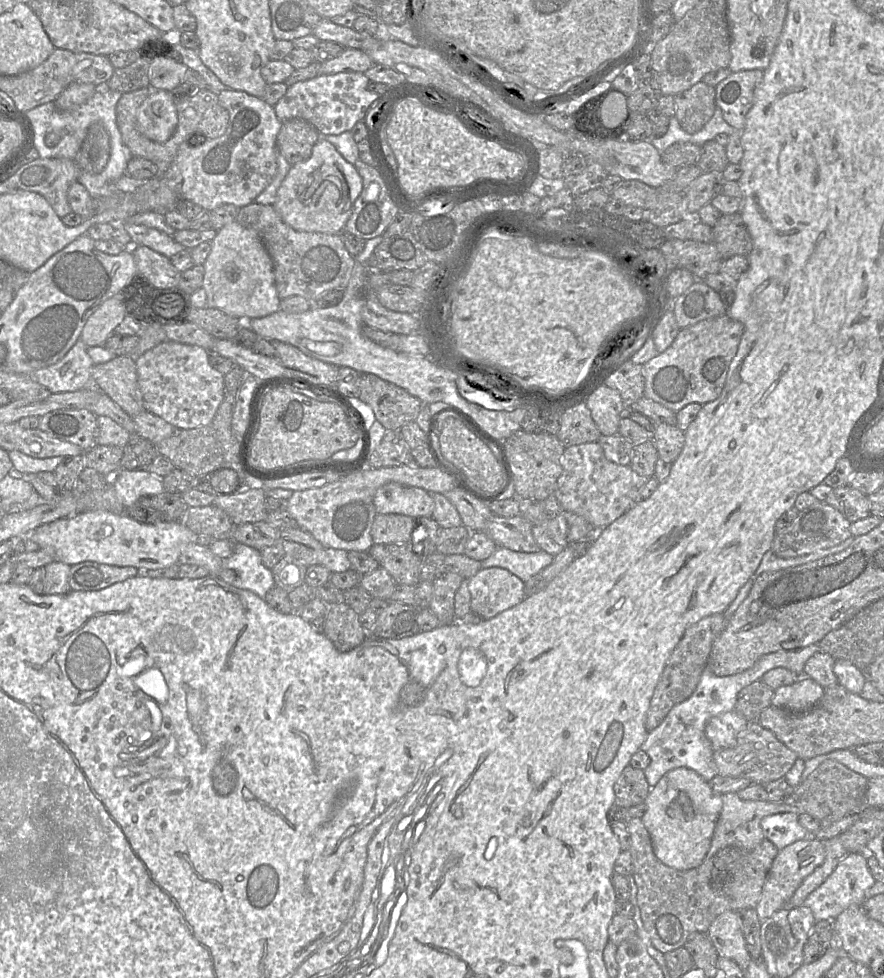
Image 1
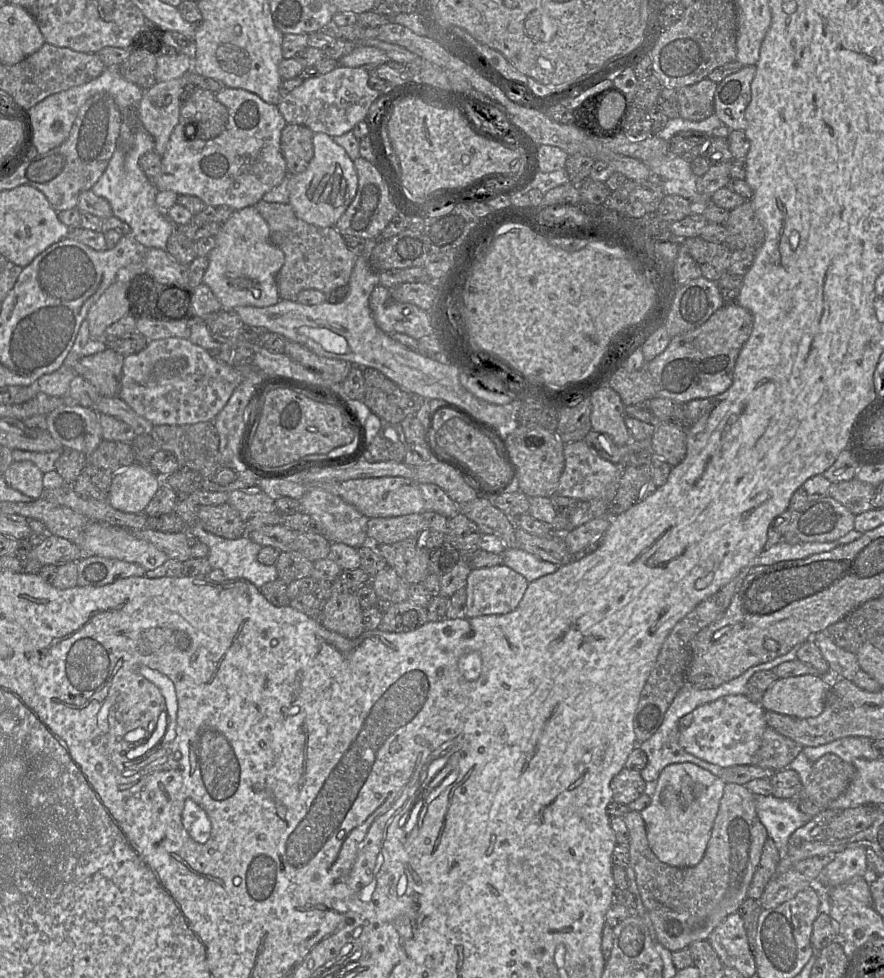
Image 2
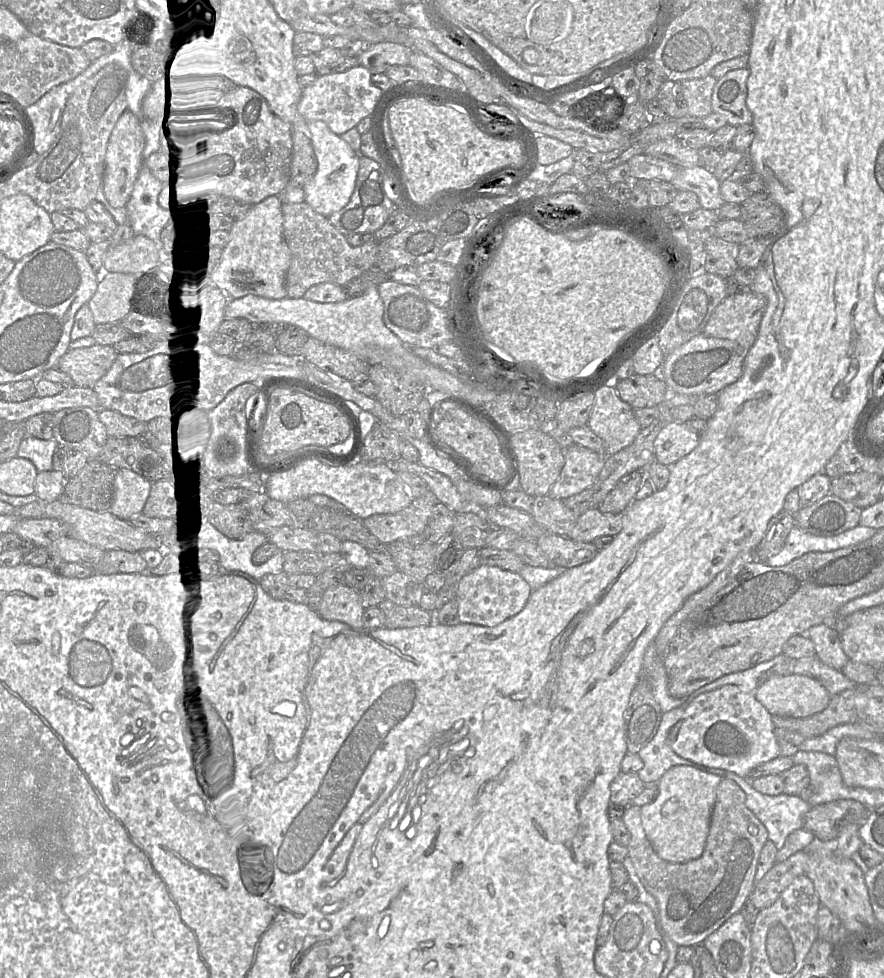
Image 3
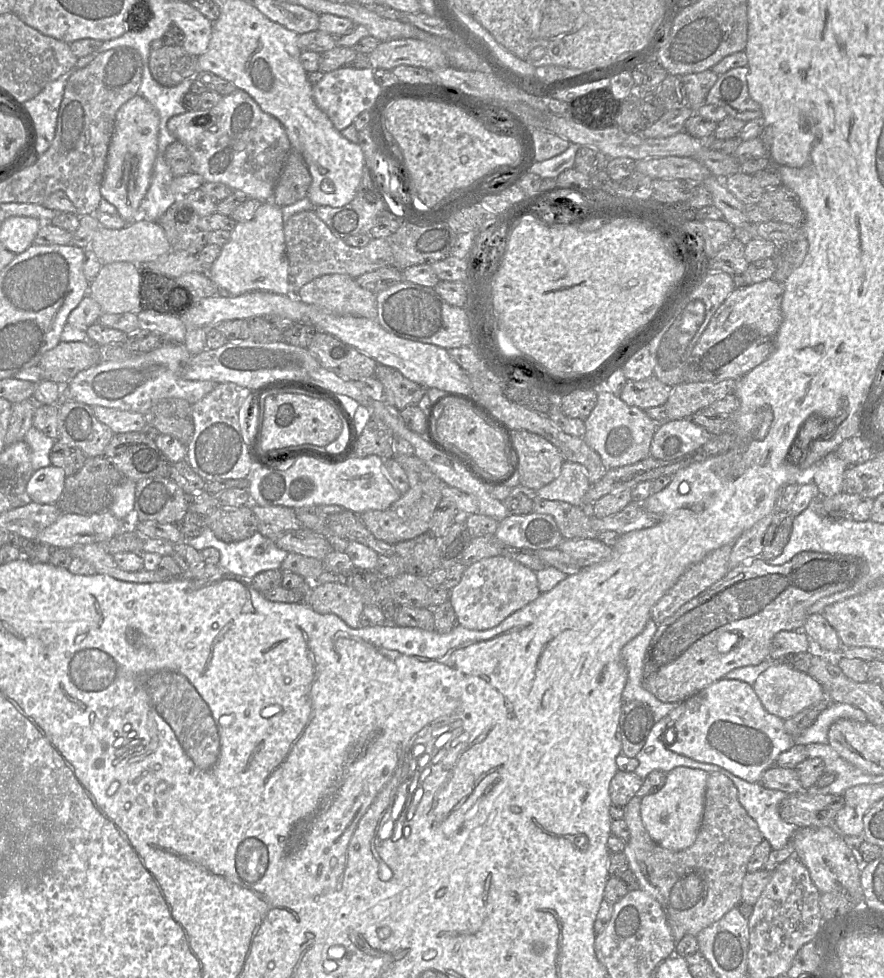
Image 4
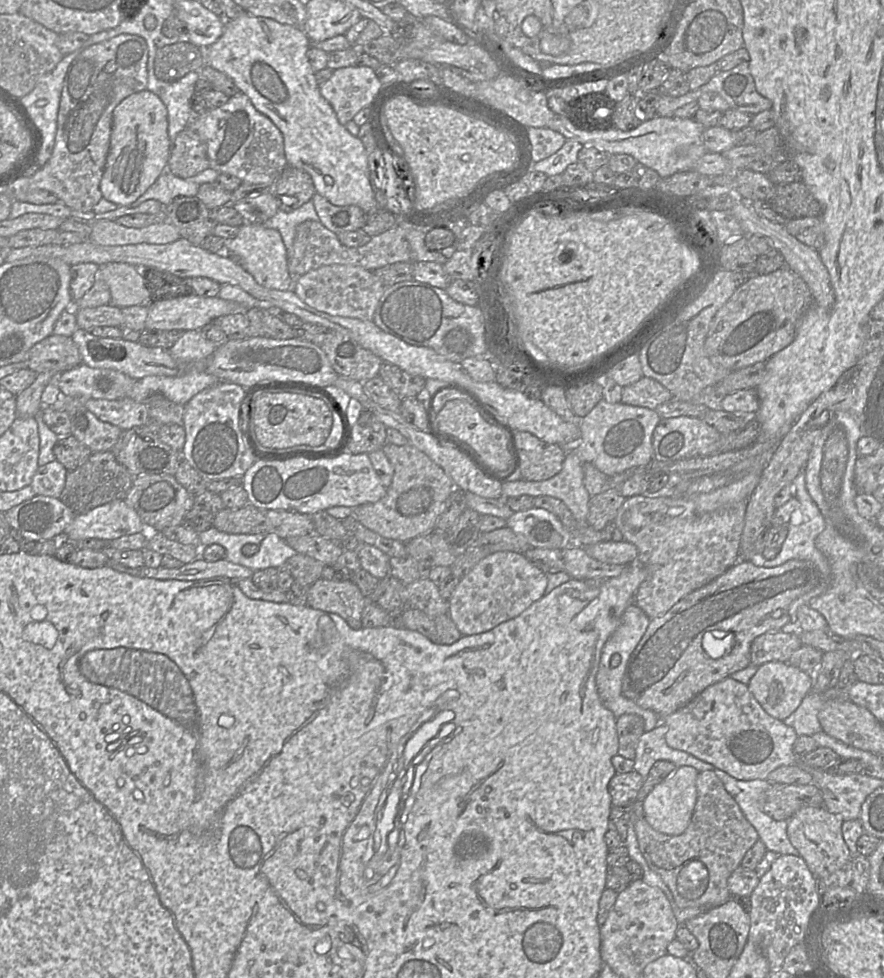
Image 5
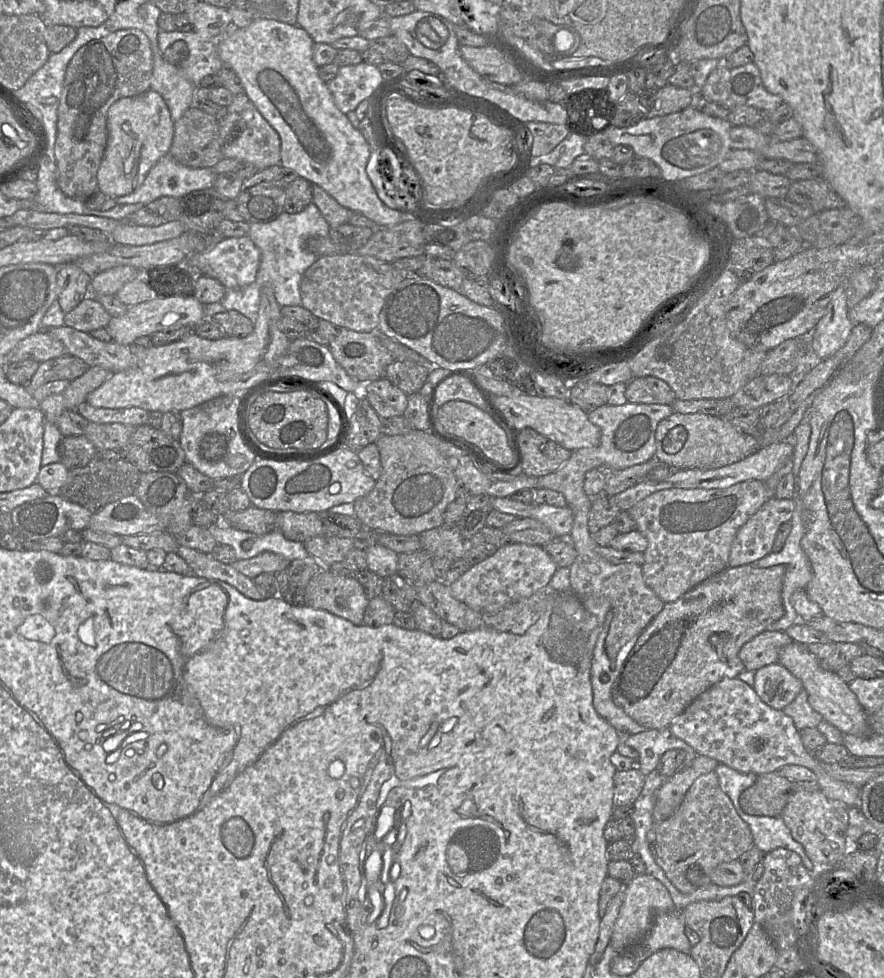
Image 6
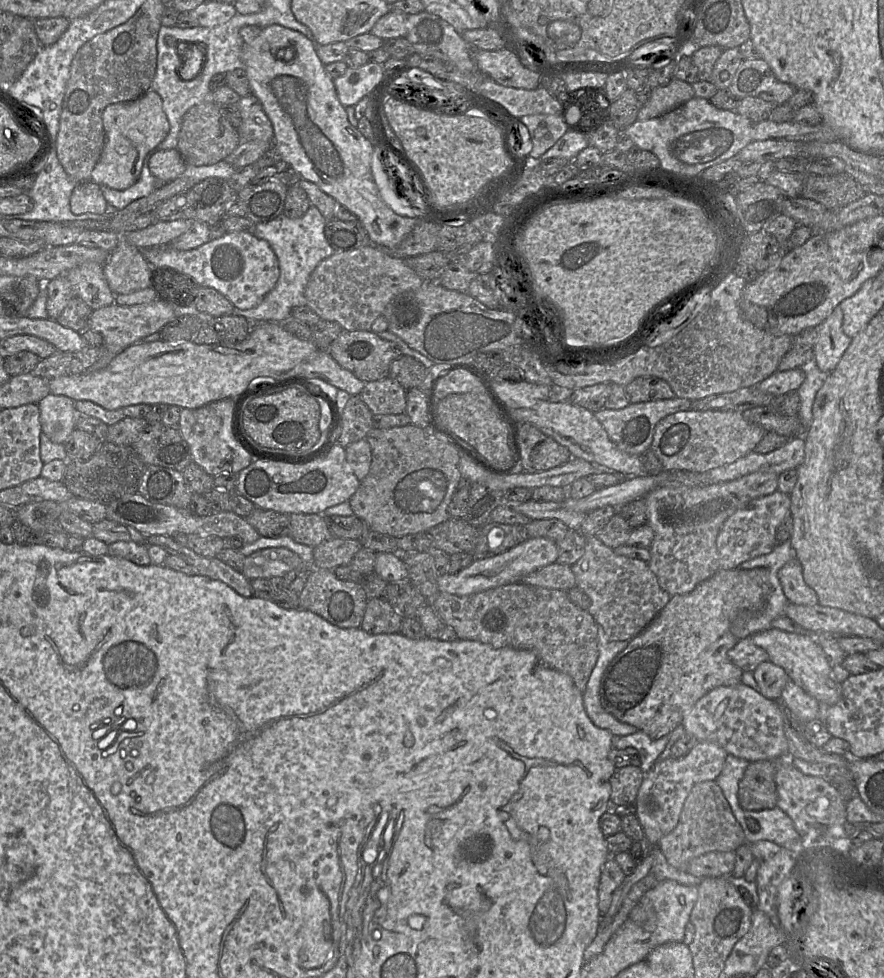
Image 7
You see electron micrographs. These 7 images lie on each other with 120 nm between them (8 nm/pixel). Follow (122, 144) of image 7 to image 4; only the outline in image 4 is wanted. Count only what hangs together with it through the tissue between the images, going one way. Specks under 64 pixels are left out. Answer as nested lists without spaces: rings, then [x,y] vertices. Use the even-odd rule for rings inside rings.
[[[137,94],[117,111],[101,183],[101,196],[114,205],[127,222],[140,217],[140,207],[152,179],[158,150],[160,118],[156,108]]]

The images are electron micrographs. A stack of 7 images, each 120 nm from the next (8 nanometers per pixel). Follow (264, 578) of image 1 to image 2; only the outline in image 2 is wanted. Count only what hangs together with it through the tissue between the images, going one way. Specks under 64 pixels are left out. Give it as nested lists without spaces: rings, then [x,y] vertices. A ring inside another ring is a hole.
[[[189,525],[186,531],[194,540],[208,546],[207,558],[210,567],[223,571],[227,580],[243,579],[259,589],[264,584],[278,579],[275,565],[264,565],[257,560],[257,554],[262,546],[251,540],[247,535],[237,539],[226,539],[204,530],[199,525]]]

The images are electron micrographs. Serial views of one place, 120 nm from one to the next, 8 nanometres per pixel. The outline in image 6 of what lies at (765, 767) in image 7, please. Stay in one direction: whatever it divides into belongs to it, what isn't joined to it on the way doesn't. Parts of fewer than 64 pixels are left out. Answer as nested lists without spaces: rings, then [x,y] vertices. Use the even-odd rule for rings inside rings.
[[[778,772],[765,773],[740,794],[739,804],[748,815],[780,817],[792,793],[790,780]]]

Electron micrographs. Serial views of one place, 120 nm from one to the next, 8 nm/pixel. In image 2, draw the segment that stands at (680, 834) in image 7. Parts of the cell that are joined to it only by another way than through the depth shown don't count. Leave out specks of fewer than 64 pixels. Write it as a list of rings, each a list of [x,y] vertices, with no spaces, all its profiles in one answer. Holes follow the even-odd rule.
[[[725,785],[704,856],[692,867],[673,867],[655,856],[649,847],[640,812],[628,811],[623,819],[629,831],[629,866],[635,872],[640,897],[658,941],[675,952],[688,948],[692,942],[707,940],[711,932],[727,916],[737,912],[747,898],[768,838],[756,812],[755,795],[744,785]]]

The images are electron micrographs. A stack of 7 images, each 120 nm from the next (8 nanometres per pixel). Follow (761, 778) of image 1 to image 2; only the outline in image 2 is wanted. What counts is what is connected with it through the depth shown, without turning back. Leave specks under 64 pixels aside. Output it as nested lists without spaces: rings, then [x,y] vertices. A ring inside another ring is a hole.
[[[767,726],[762,736],[761,746],[750,765],[757,765],[778,772],[785,769],[802,749],[800,744]]]

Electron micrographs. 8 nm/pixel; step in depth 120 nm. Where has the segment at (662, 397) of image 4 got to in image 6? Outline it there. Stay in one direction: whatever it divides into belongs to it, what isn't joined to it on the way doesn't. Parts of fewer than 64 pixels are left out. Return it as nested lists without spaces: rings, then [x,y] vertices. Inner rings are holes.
[[[655,376],[633,378],[626,385],[625,397],[631,403],[668,405],[676,399],[670,386]]]

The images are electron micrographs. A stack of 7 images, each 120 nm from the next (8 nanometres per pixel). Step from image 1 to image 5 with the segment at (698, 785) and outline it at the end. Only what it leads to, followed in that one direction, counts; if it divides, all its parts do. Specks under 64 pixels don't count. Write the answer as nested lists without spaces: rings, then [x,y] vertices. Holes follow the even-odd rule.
[[[691,766],[678,767],[667,779],[654,786],[642,802],[643,813],[646,821],[656,831],[677,836],[688,827],[695,808],[697,799],[696,778],[699,774]]]

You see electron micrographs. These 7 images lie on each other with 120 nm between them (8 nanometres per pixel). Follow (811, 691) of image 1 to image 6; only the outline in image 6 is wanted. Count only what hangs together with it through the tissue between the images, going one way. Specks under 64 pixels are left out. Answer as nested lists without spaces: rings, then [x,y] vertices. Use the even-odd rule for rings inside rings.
[[[780,663],[755,671],[753,689],[766,705],[783,710],[802,691],[802,682]]]

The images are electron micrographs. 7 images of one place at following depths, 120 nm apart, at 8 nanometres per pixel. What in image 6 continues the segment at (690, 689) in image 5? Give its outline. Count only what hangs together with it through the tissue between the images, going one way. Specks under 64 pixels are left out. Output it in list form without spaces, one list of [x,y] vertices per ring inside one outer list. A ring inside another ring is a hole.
[[[750,564],[727,567],[694,587],[674,602],[665,603],[664,608],[653,618],[639,635],[628,653],[620,674],[614,682],[614,703],[638,724],[647,729],[664,729],[684,712],[702,693],[723,679],[737,678],[745,671],[739,658],[741,648],[785,613],[782,587],[785,566],[769,568]]]

